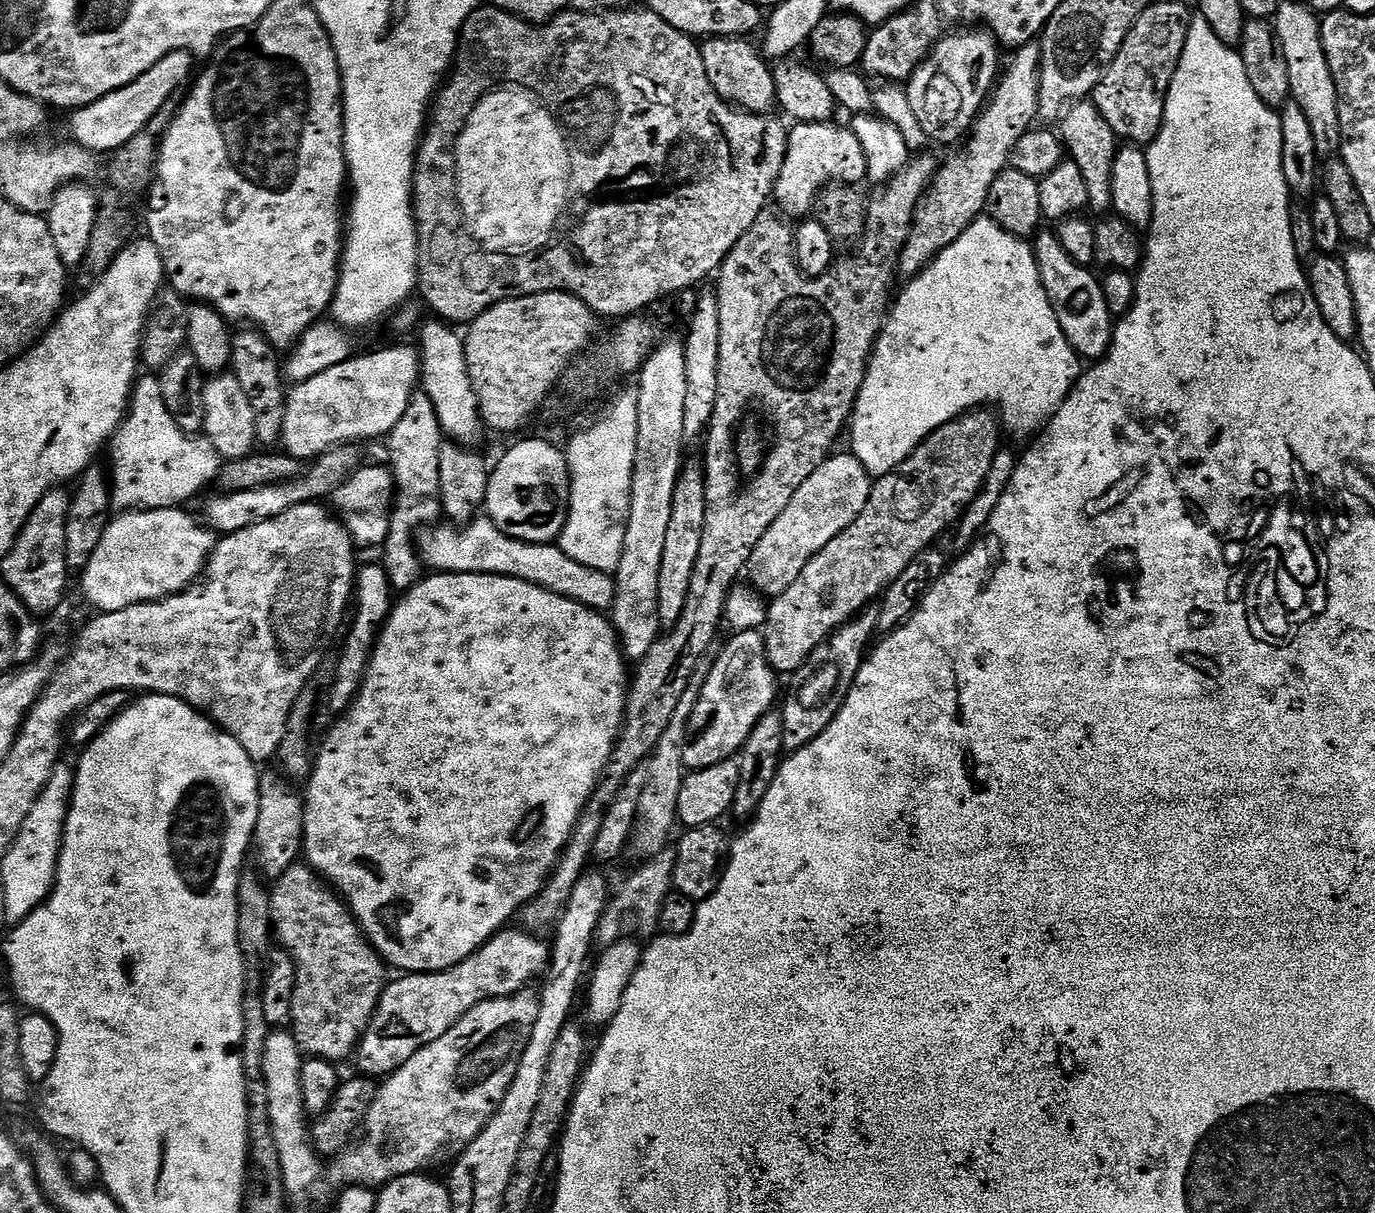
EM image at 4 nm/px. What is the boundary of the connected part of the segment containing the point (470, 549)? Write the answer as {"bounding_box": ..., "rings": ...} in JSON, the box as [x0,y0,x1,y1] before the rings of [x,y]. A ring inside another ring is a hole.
{"bounding_box":[422,518,616,613],"rings":[[[477,518],[463,527],[451,522],[429,527],[422,536],[422,559],[437,573],[477,572],[525,580],[596,612],[607,613],[616,598],[616,582],[609,573],[574,562],[555,543],[531,544],[510,538],[487,518]]]}

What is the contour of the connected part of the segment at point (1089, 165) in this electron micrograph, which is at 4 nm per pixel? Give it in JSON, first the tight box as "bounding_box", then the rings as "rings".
{"bounding_box":[1060,100,1118,218],"rings":[[[1086,100],[1072,105],[1061,119],[1060,126],[1061,141],[1086,181],[1089,209],[1100,218],[1109,215],[1113,204],[1113,166],[1118,151],[1117,136],[1102,118],[1095,103]]]}

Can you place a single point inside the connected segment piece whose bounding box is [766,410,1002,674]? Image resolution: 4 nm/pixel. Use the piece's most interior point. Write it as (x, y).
(909, 508)

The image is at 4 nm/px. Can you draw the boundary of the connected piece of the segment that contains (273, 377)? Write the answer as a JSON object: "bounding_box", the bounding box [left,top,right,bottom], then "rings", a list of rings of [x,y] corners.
{"bounding_box":[231,330,288,450],"rings":[[[248,330],[252,332],[237,331],[232,338],[232,362],[231,373],[235,374],[238,382],[242,384],[242,389],[248,399],[253,404],[254,421],[257,423],[256,443],[261,449],[276,450],[281,447],[284,439],[284,419],[286,418],[286,406],[288,398],[286,395],[286,376],[282,371],[282,360],[279,360],[277,349],[272,347],[271,342],[264,337],[264,333],[259,330]]]}

